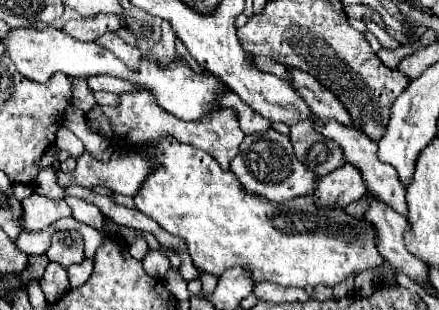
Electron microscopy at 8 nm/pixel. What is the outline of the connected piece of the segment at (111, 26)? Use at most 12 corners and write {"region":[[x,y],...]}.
{"region":[[115,16],[69,20],[63,26],[77,40],[97,40],[123,24]]}

